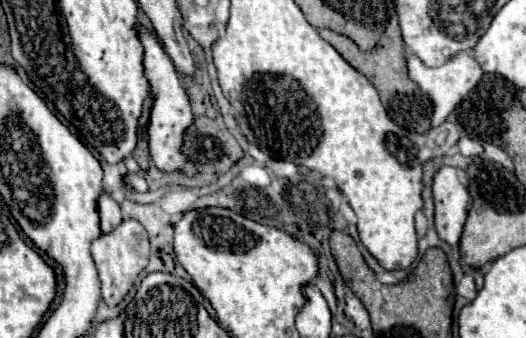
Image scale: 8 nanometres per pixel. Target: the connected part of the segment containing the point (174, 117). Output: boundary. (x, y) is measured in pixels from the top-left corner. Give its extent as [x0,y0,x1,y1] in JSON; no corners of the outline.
[138,26,196,176]

